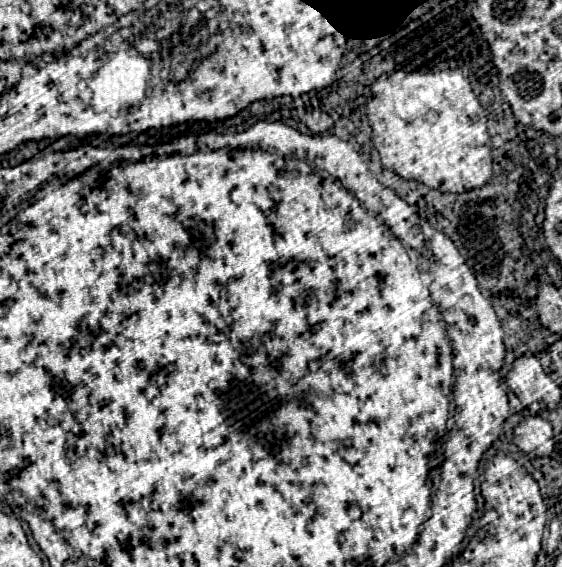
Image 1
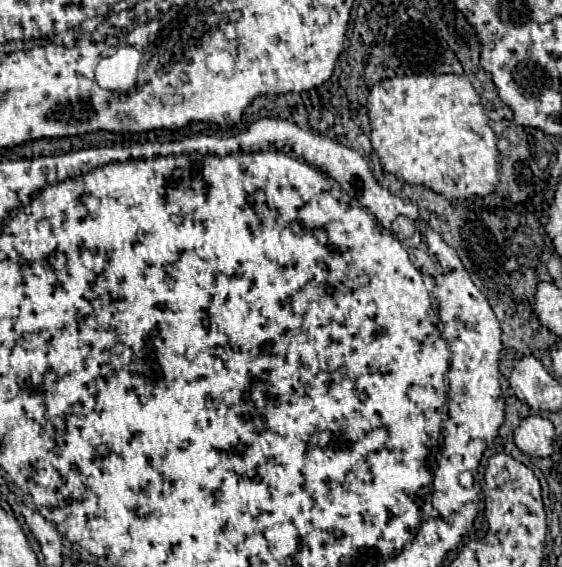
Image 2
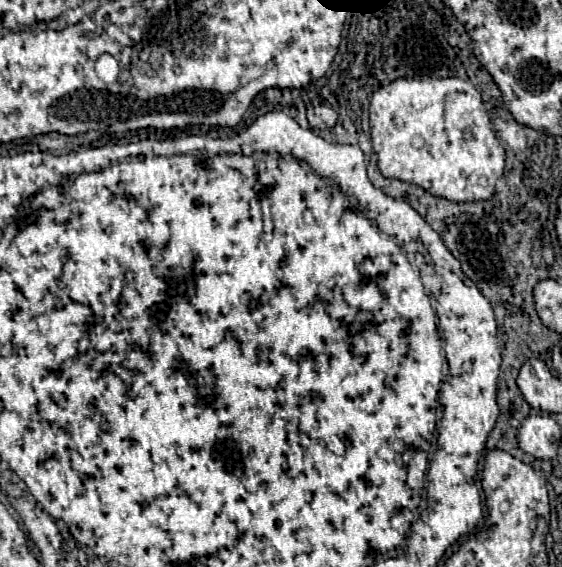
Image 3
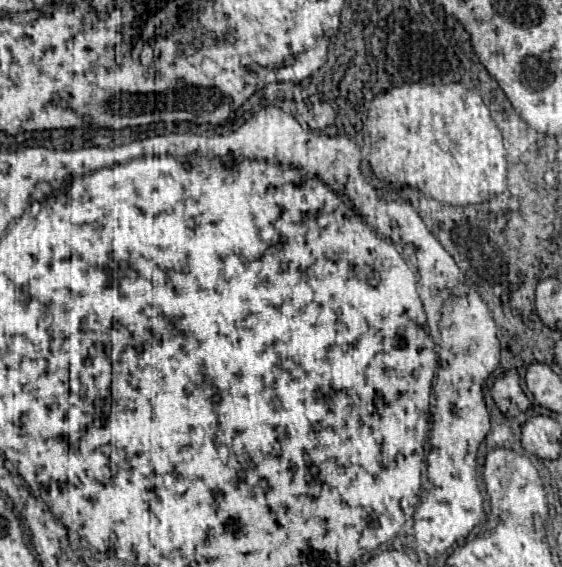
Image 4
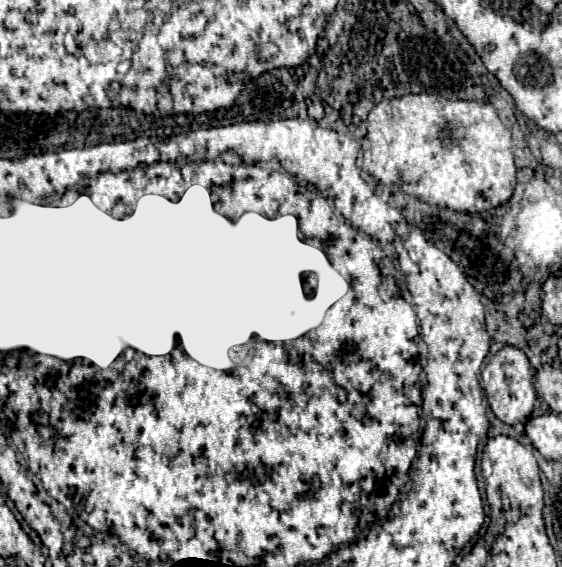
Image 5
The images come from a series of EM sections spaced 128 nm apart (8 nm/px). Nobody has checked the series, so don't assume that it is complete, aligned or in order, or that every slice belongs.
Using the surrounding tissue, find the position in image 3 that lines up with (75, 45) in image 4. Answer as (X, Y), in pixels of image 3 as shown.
(75, 45)

